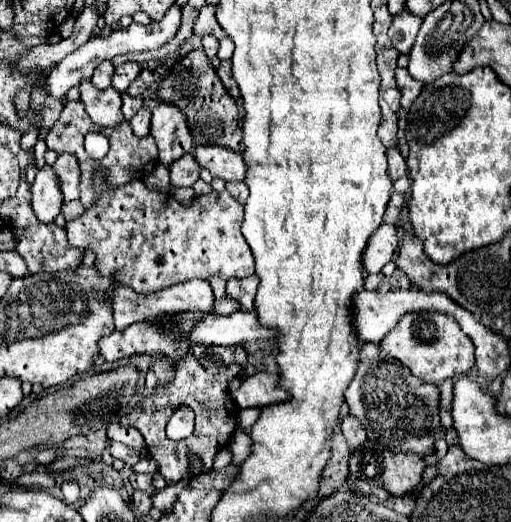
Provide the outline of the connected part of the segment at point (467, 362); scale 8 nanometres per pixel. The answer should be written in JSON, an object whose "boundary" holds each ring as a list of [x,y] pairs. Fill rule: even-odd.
{"boundary":[[[410,312],[404,314],[398,324],[380,340],[380,354],[400,360],[404,366],[410,368],[414,376],[418,376],[424,382],[444,382],[446,378],[456,378],[460,374],[468,374],[474,366],[474,344],[472,340],[462,332],[454,316],[440,314],[440,312]]]}

